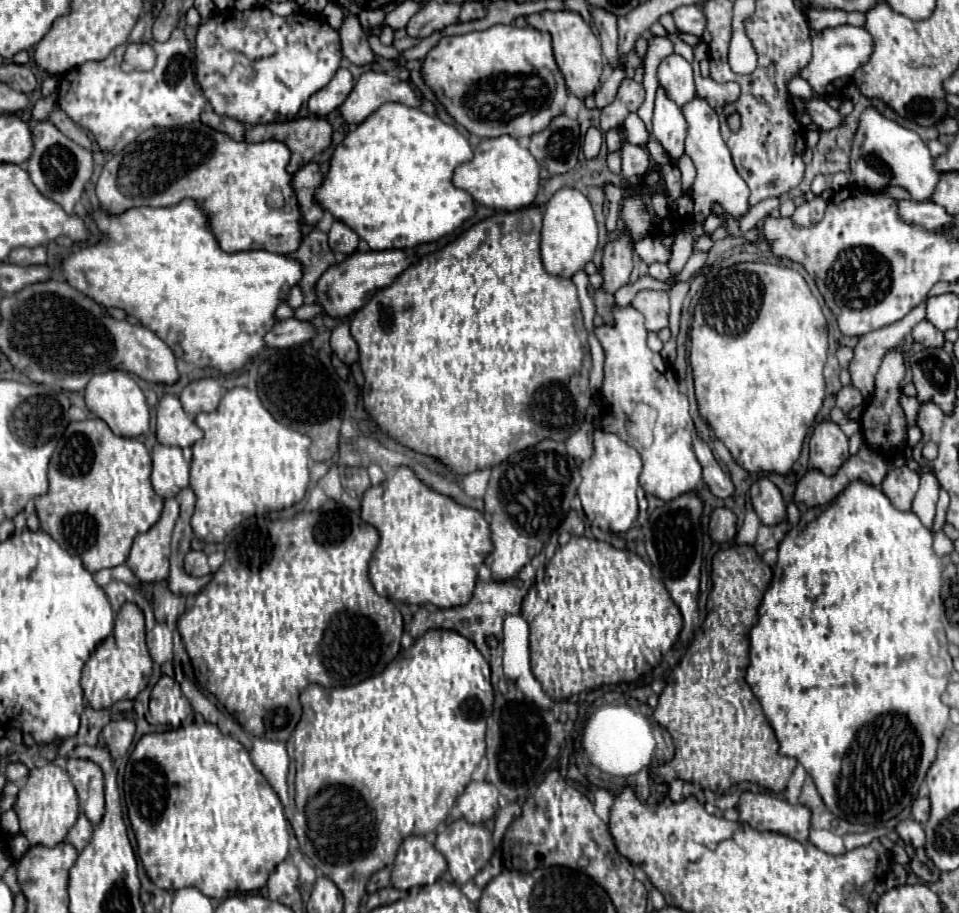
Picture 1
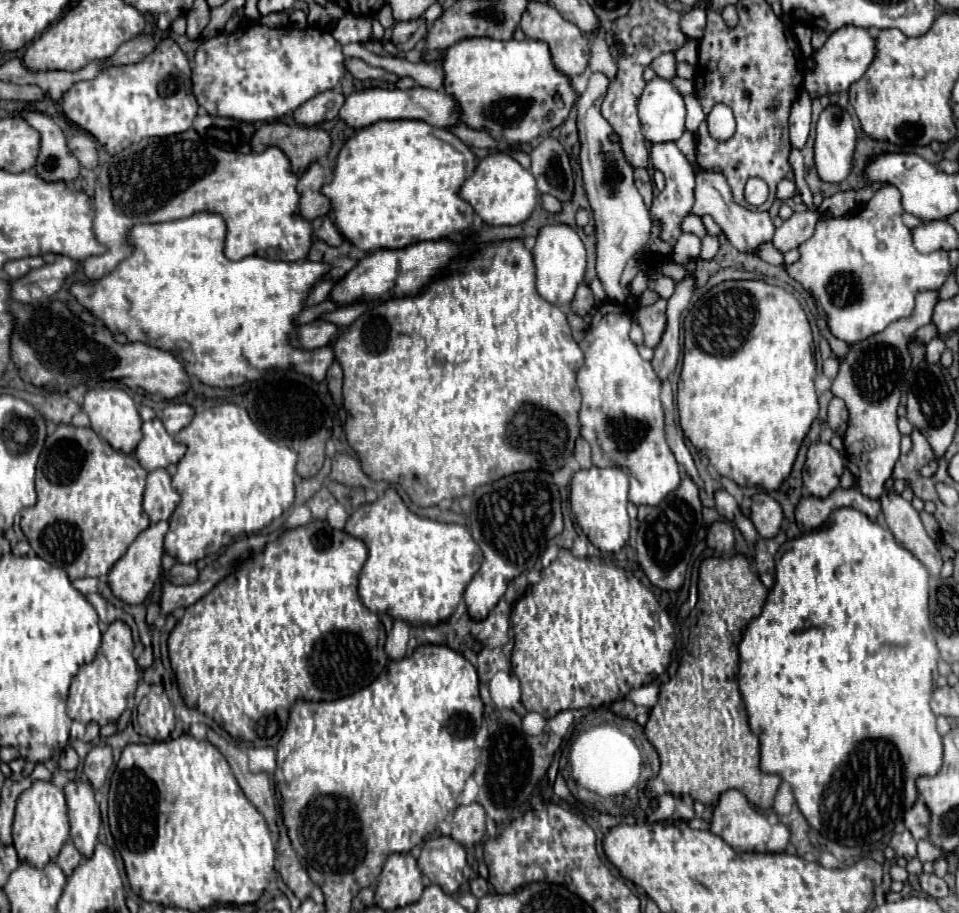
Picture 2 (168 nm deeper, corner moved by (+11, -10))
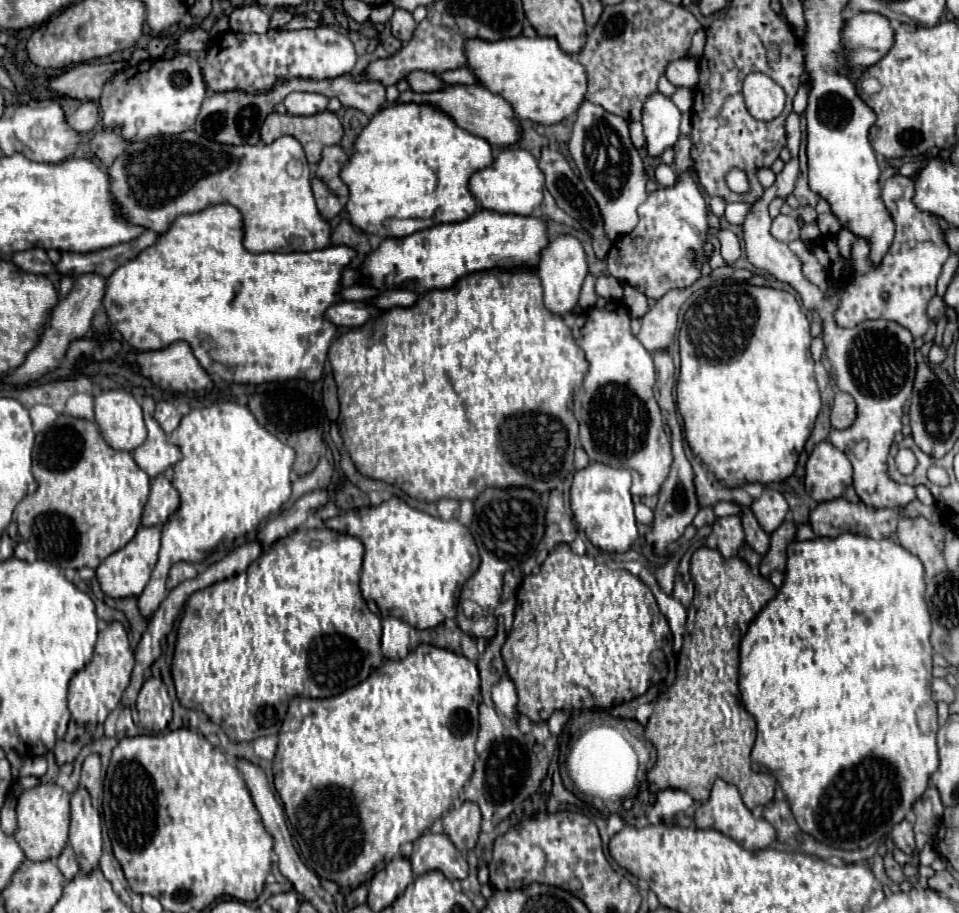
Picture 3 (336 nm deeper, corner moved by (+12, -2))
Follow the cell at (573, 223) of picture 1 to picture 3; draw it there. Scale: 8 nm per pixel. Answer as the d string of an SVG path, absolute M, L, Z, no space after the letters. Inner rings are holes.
M561 234L561 236L549 240L549 244L541 250L541 258L539 258L539 266L537 266L537 274L541 278L543 292L545 292L545 306L553 314L567 316L567 312L579 300L581 284L583 284L583 278L587 272L589 272L589 266L585 260L585 252L583 252L581 242L575 236Z

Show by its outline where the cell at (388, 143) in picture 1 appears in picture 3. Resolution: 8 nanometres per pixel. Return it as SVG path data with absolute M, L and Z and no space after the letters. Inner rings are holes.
M389 104L379 110L357 136L353 152L349 156L351 160L347 160L341 172L341 180L349 188L345 210L353 226L361 228L365 234L377 234L381 238L403 238L441 222L467 220L477 208L467 182L475 170L485 168L493 162L491 144L487 140L461 130L447 114L439 112L437 108L417 104ZM401 210L405 214L419 212L425 218L407 218L401 216Z

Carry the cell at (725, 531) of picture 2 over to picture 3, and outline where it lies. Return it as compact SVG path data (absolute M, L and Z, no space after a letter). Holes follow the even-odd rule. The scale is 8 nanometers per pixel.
M739 516L717 518L713 524L713 534L717 536L717 542L719 542L717 548L723 554L723 558L735 556L743 544L743 540L745 540Z

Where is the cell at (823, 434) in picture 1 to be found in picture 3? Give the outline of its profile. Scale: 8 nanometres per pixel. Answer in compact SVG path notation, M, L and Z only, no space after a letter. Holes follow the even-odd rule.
M829 440L813 448L805 470L805 490L815 502L839 498L851 484L851 462Z

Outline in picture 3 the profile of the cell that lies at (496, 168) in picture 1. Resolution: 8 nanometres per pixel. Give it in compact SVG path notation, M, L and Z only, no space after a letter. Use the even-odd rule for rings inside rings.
M505 148L495 156L495 160L487 168L471 176L469 190L485 210L493 210L499 214L529 216L543 200L543 174L537 166L537 160L527 150Z

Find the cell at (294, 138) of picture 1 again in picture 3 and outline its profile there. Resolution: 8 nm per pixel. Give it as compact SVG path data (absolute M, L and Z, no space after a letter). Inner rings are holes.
M271 112L261 128L261 142L271 144L279 136L295 136L305 150L307 162L317 164L321 150L331 144L339 144L343 128L333 112L319 112L315 116L293 116Z

